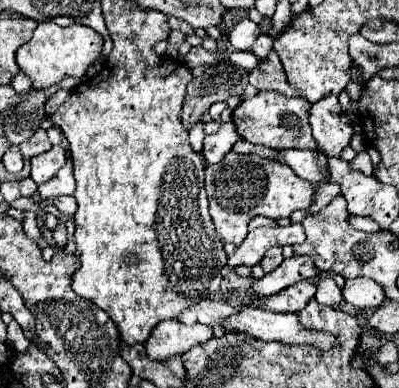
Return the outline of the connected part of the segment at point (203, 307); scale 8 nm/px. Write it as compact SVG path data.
M201 300L197 302L193 308L185 310L181 316L177 316L179 322L185 322L185 324L207 324L207 326L221 326L225 332L235 332L231 330L229 326L223 326L223 320L227 316L233 316L237 314L239 308L233 308L225 302L213 302L213 300Z

